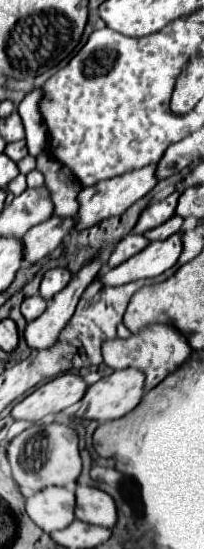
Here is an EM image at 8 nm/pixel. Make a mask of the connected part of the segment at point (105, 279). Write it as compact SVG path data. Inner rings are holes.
M182 233L172 235L166 241L154 241L144 251L130 257L122 265L106 269L100 275L100 283L102 287L118 287L136 279L156 277L168 271L176 263L180 253L182 253Z

